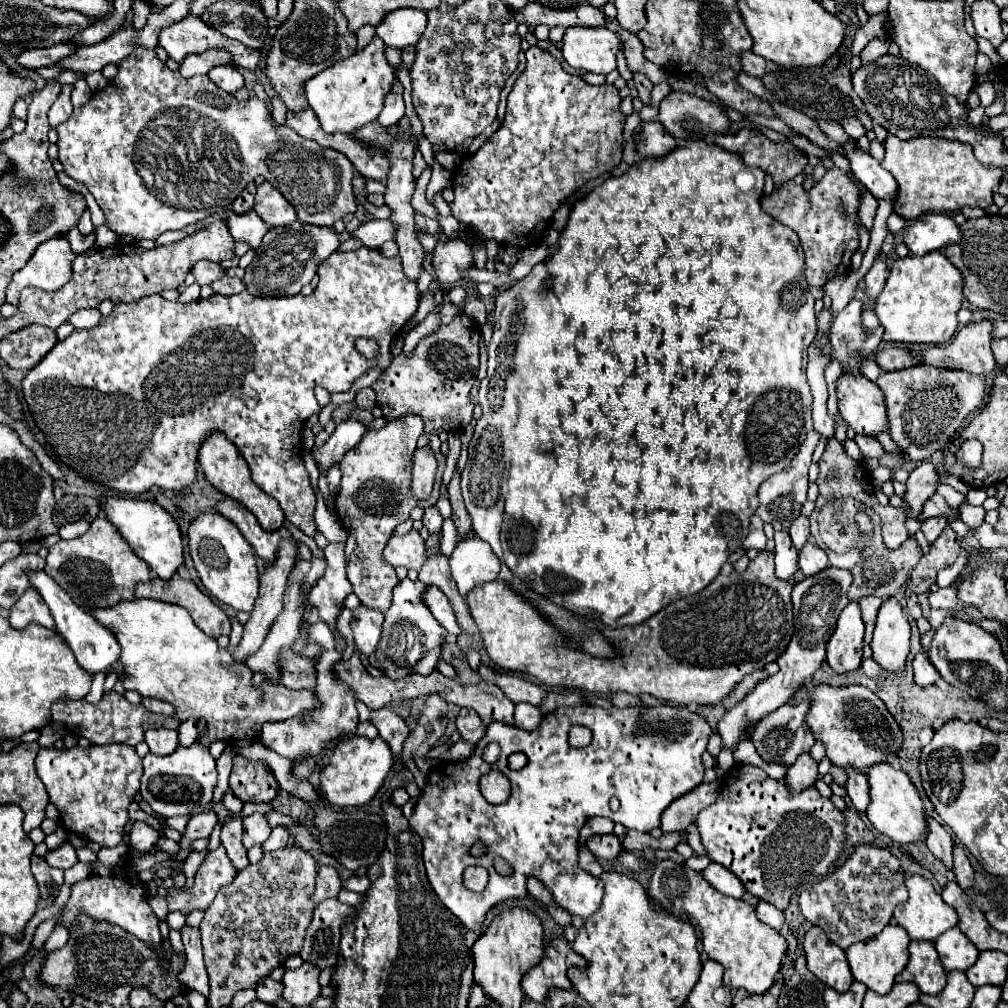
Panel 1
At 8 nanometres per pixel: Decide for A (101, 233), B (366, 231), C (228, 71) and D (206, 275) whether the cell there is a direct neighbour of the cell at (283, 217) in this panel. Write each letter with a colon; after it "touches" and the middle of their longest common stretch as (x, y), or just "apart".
A: apart
B: apart
C: apart
D: apart

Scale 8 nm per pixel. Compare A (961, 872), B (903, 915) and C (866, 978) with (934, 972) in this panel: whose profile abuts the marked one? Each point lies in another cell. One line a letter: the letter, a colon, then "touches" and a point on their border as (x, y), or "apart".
A: apart
B: touches (922, 939)
C: touches (907, 962)

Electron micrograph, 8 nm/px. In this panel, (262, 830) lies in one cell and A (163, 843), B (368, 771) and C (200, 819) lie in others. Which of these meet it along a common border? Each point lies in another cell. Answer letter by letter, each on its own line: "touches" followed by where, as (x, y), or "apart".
A: apart
B: apart
C: apart

